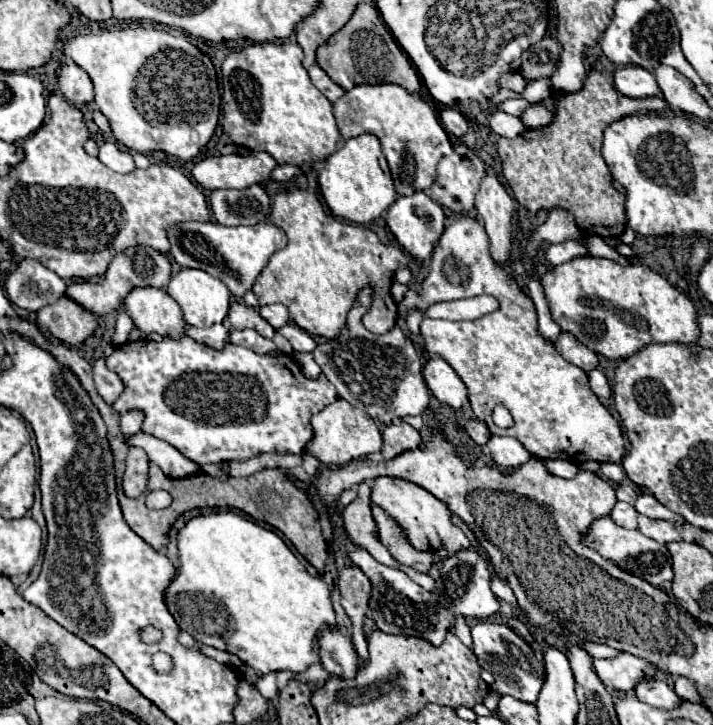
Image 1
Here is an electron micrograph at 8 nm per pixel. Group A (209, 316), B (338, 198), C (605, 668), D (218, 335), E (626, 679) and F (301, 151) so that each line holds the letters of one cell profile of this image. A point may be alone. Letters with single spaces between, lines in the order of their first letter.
A
B
C E
D
F

